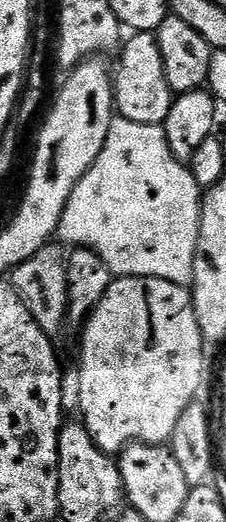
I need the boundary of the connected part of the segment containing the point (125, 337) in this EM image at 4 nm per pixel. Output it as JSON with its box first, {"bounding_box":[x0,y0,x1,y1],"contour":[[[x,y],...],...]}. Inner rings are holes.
{"bounding_box":[77,276,205,454],"contour":[[[120,276],[112,279],[109,290],[101,298],[101,302],[94,311],[91,312],[90,319],[81,330],[83,336],[83,349],[79,352],[77,367],[81,374],[81,422],[89,430],[93,442],[102,452],[108,454],[118,454],[127,447],[128,444],[161,444],[166,445],[171,439],[171,435],[177,428],[178,419],[184,414],[186,408],[196,403],[199,387],[203,384],[203,348],[205,341],[201,330],[197,326],[197,314],[193,310],[190,291],[182,284],[165,282],[161,278],[140,278],[137,276]]]}

